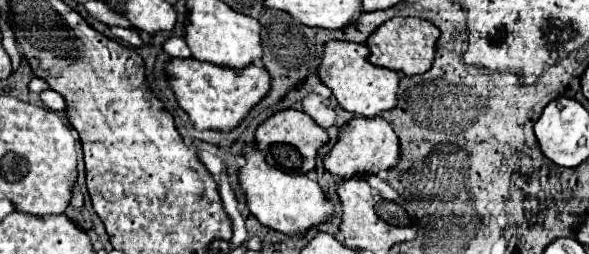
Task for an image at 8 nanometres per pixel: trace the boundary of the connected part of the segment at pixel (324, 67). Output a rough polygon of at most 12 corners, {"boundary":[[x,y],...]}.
{"boundary":[[329,40],[317,74],[339,106],[371,118],[397,104],[399,74],[367,46]]}

